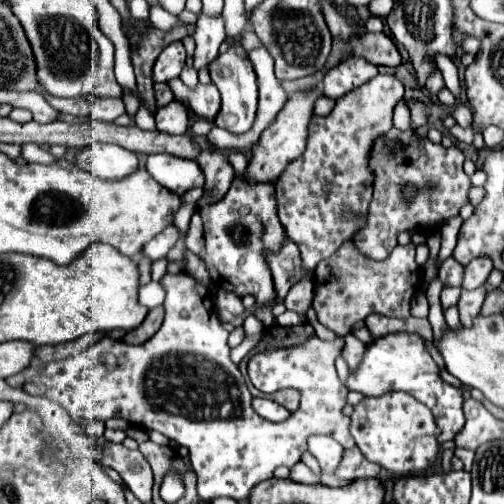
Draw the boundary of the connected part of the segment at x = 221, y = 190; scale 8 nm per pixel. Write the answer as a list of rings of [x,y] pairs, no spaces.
[[[203,148],[203,152],[197,156],[197,164],[205,172],[205,192],[197,204],[205,206],[221,200],[235,178],[235,170],[229,164],[227,156],[213,148]]]

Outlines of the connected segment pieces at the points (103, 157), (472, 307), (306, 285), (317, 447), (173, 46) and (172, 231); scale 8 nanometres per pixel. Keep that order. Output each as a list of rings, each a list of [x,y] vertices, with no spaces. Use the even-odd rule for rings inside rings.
[[[91,144],[87,146],[75,162],[79,168],[97,174],[101,180],[121,180],[139,168],[139,158],[115,144]]]
[[[485,286],[481,288],[475,288],[475,290],[465,290],[461,288],[461,296],[459,296],[459,302],[457,302],[457,310],[459,310],[459,318],[461,318],[461,324],[465,328],[471,328],[473,320],[479,316],[481,312],[481,306],[485,302]]]
[[[307,276],[305,280],[301,280],[299,284],[295,284],[291,288],[291,292],[285,298],[285,306],[287,306],[287,310],[293,310],[293,312],[305,316],[311,306],[311,300],[313,300],[313,280],[311,280],[311,276]]]
[[[315,436],[309,440],[309,452],[319,460],[323,474],[331,474],[341,460],[341,446],[327,436]]]
[[[181,40],[171,42],[157,58],[153,68],[153,80],[155,82],[169,82],[181,74],[185,66],[185,48]]]
[[[175,224],[167,226],[163,232],[159,232],[151,242],[145,244],[143,248],[143,254],[149,256],[151,260],[159,260],[163,256],[167,256],[167,252],[175,246],[175,242],[181,238],[181,232]]]

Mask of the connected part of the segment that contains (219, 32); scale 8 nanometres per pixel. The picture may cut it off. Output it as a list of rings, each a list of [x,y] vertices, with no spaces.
[[[199,14],[197,18],[197,32],[195,32],[195,56],[193,56],[193,68],[199,72],[201,68],[209,66],[213,58],[217,58],[217,50],[221,42],[225,40],[225,28],[221,16],[211,18],[205,14]]]

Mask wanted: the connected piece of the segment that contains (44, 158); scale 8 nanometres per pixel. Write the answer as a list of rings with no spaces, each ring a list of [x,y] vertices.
[[[25,144],[23,158],[25,158],[25,162],[37,162],[37,164],[51,164],[57,160],[55,156],[45,154],[45,150],[41,150],[41,146],[37,146],[37,144]]]

